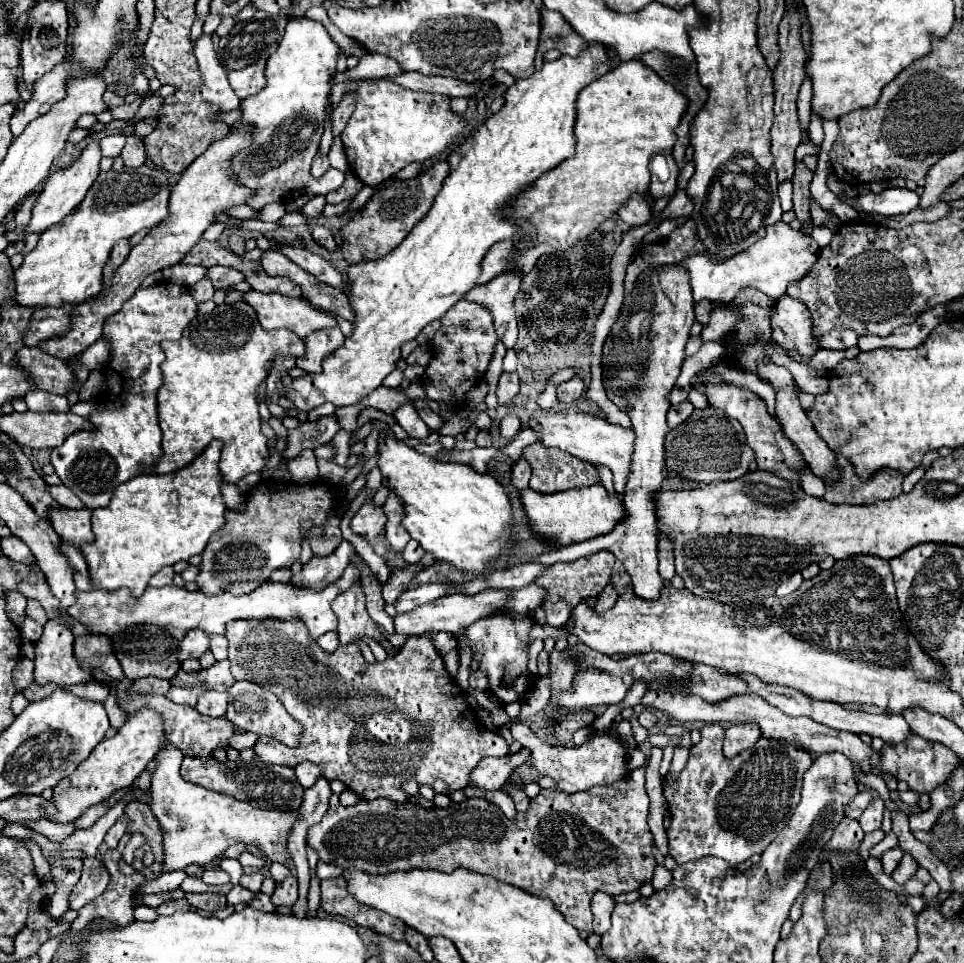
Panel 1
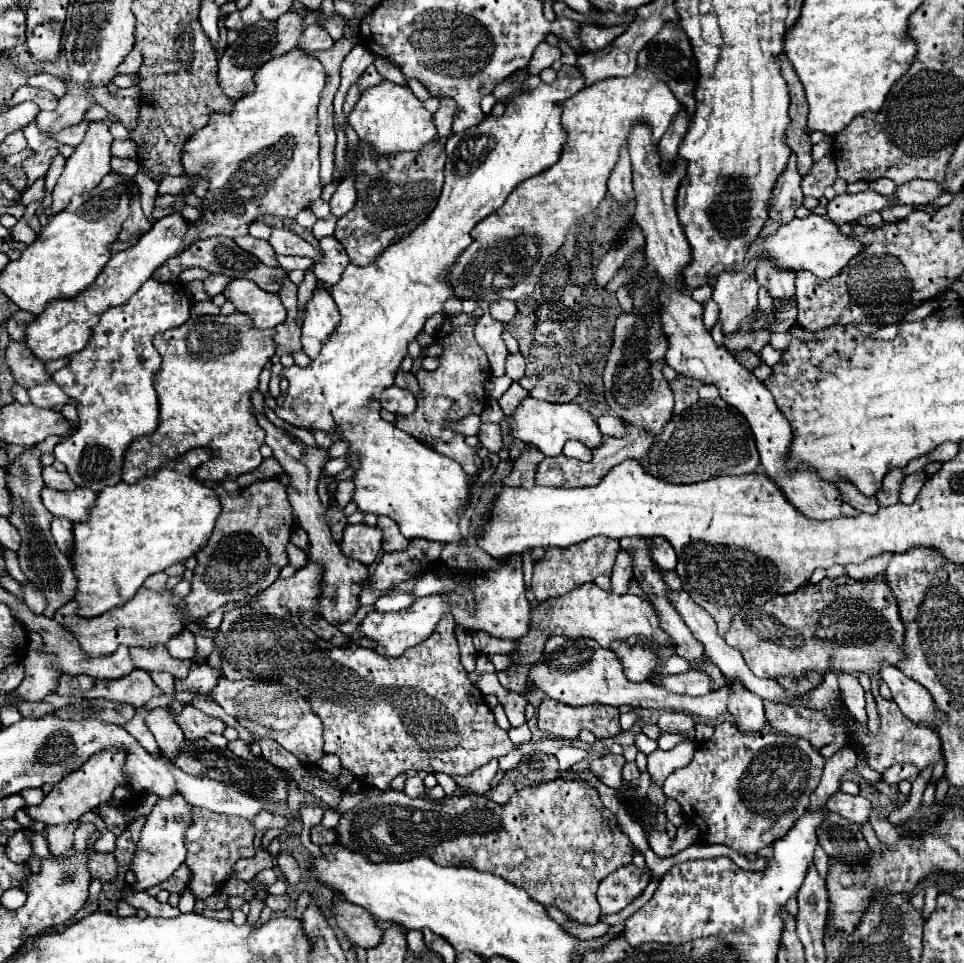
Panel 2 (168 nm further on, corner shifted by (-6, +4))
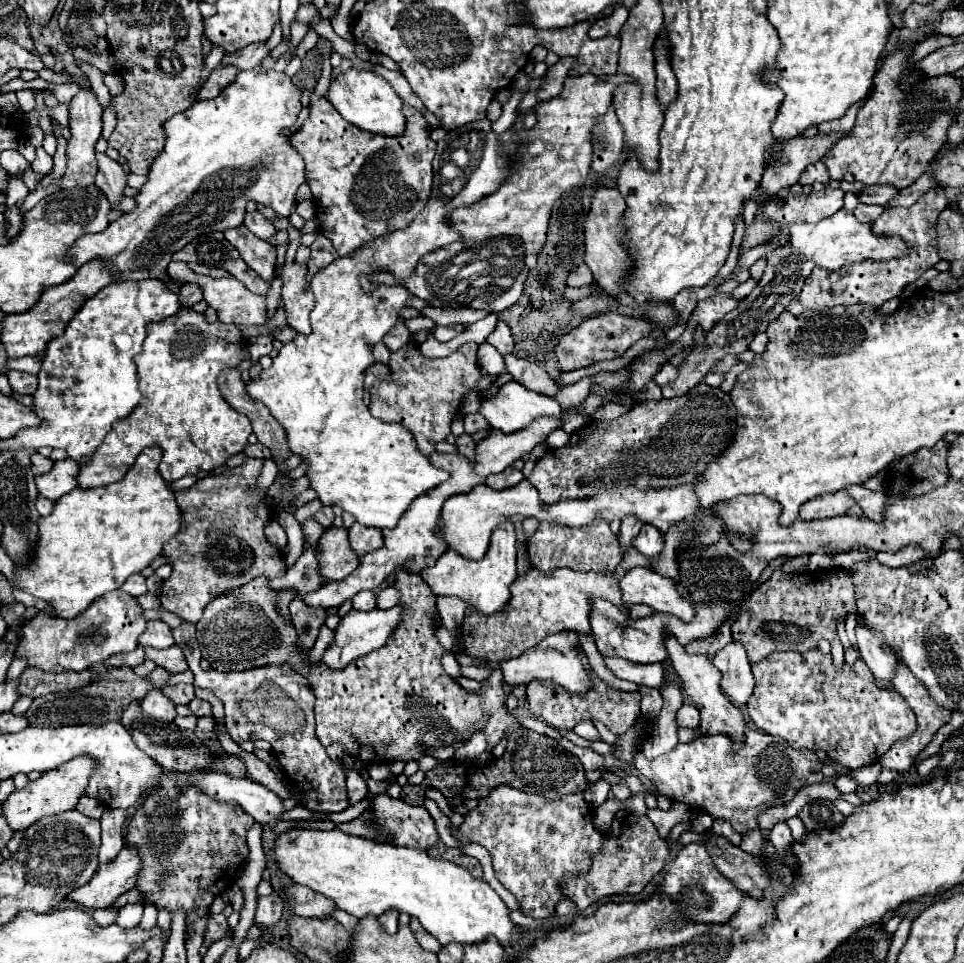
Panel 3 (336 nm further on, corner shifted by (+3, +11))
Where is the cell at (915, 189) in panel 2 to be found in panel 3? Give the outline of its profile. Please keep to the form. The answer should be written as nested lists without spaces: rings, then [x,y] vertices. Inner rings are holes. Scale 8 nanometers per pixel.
[[[879,184],[879,186],[865,186],[865,190],[861,190],[859,200],[865,204],[881,204],[885,206],[887,202],[891,202],[893,198],[897,198],[901,190],[889,186],[889,184]]]

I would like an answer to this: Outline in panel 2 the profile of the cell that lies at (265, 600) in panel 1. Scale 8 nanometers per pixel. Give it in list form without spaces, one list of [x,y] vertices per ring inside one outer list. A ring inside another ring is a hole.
[[[138,589],[138,593],[118,609],[110,609],[100,617],[84,619],[76,615],[76,603],[68,601],[58,609],[54,615],[54,621],[58,621],[66,631],[70,631],[76,641],[80,643],[82,651],[90,657],[104,657],[118,649],[118,645],[126,647],[154,647],[158,643],[166,643],[172,635],[180,633],[184,613],[178,605],[170,605],[170,591],[166,593],[154,593],[150,589]]]

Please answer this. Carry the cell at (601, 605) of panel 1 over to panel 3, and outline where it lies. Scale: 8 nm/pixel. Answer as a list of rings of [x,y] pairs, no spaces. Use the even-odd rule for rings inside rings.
[[[625,518],[621,524],[621,532],[619,532],[619,544],[621,544],[621,552],[627,552],[633,546],[633,538],[639,534],[641,530],[641,522],[637,522],[637,518]]]

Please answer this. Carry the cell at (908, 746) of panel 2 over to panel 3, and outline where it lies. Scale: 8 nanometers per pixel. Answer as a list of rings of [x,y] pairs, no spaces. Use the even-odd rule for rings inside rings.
[[[817,648],[803,654],[781,652],[753,664],[753,676],[755,690],[747,702],[747,710],[759,730],[785,738],[793,748],[821,748],[827,752],[829,758],[851,770],[877,762],[893,746],[893,742],[909,738],[917,728],[915,714],[901,698],[901,694],[895,688],[879,688],[863,660],[857,660],[853,666],[845,664],[839,670],[833,666],[831,656],[821,654]]]

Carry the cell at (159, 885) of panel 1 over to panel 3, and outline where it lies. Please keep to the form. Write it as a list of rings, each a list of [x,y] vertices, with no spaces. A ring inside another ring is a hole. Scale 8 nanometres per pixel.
[[[105,808],[101,816],[101,848],[99,848],[99,864],[113,860],[123,848],[123,824],[127,820],[127,810],[109,810]]]

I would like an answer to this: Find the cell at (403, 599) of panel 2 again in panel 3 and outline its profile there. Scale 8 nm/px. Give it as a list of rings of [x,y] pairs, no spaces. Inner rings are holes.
[[[373,590],[359,592],[353,598],[353,608],[355,610],[375,610],[377,608],[377,596],[375,596],[375,592]]]

